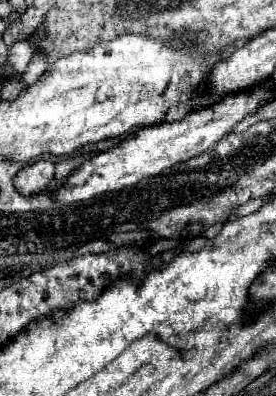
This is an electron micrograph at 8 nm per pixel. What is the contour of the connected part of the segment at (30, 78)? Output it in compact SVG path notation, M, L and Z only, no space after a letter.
M35 51L25 71L25 87L33 85L46 71L47 67L48 63L45 56Z

